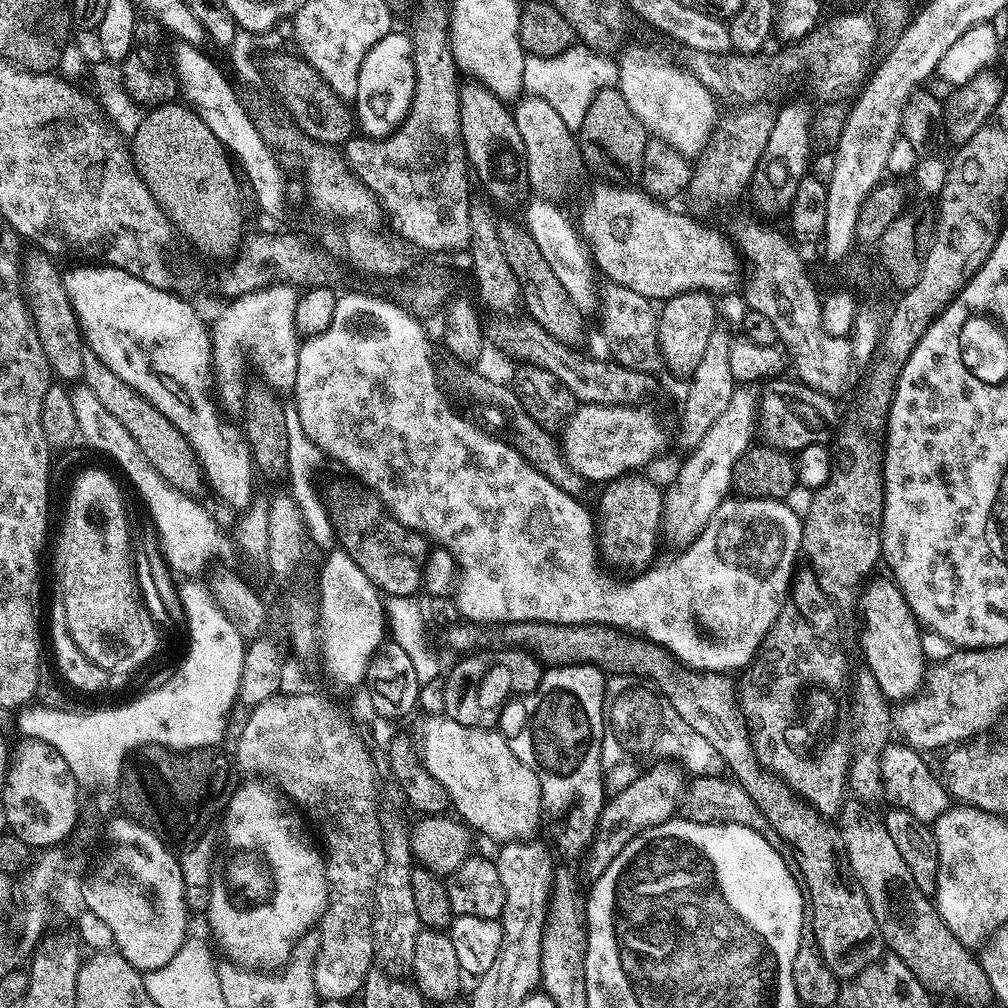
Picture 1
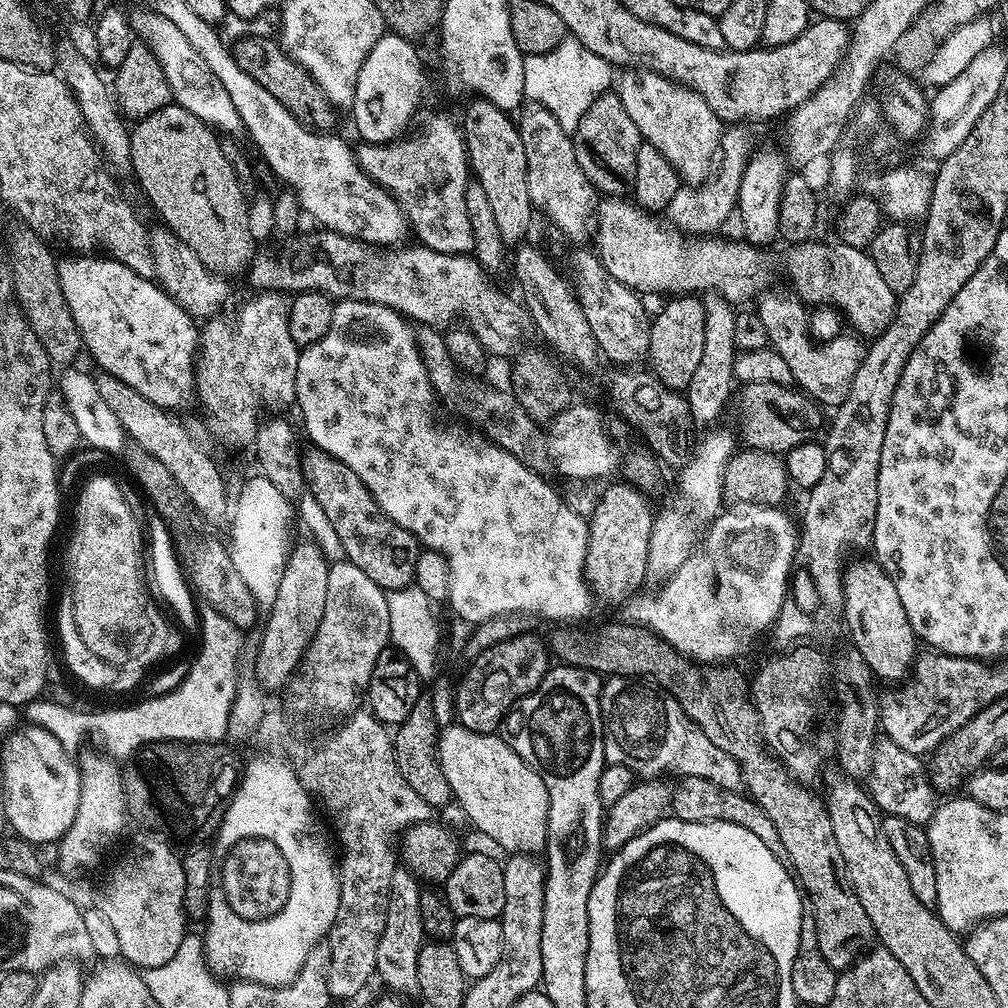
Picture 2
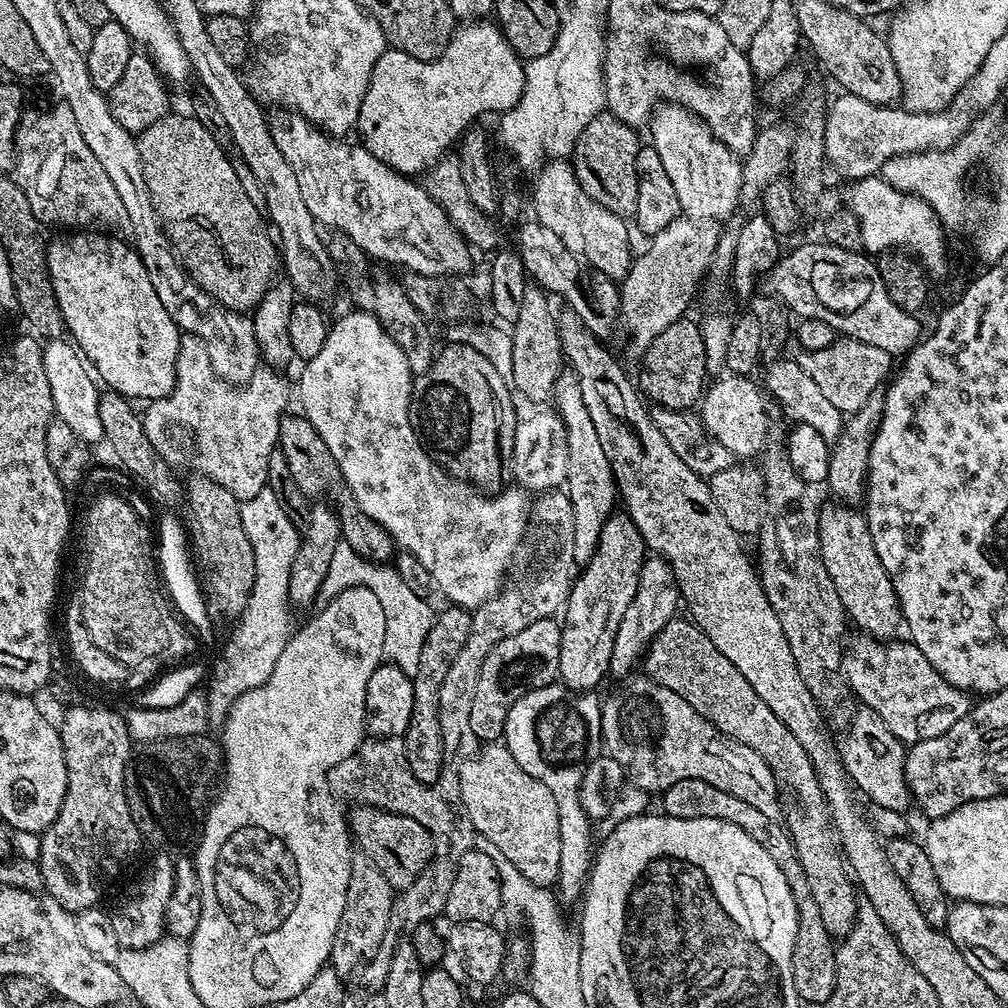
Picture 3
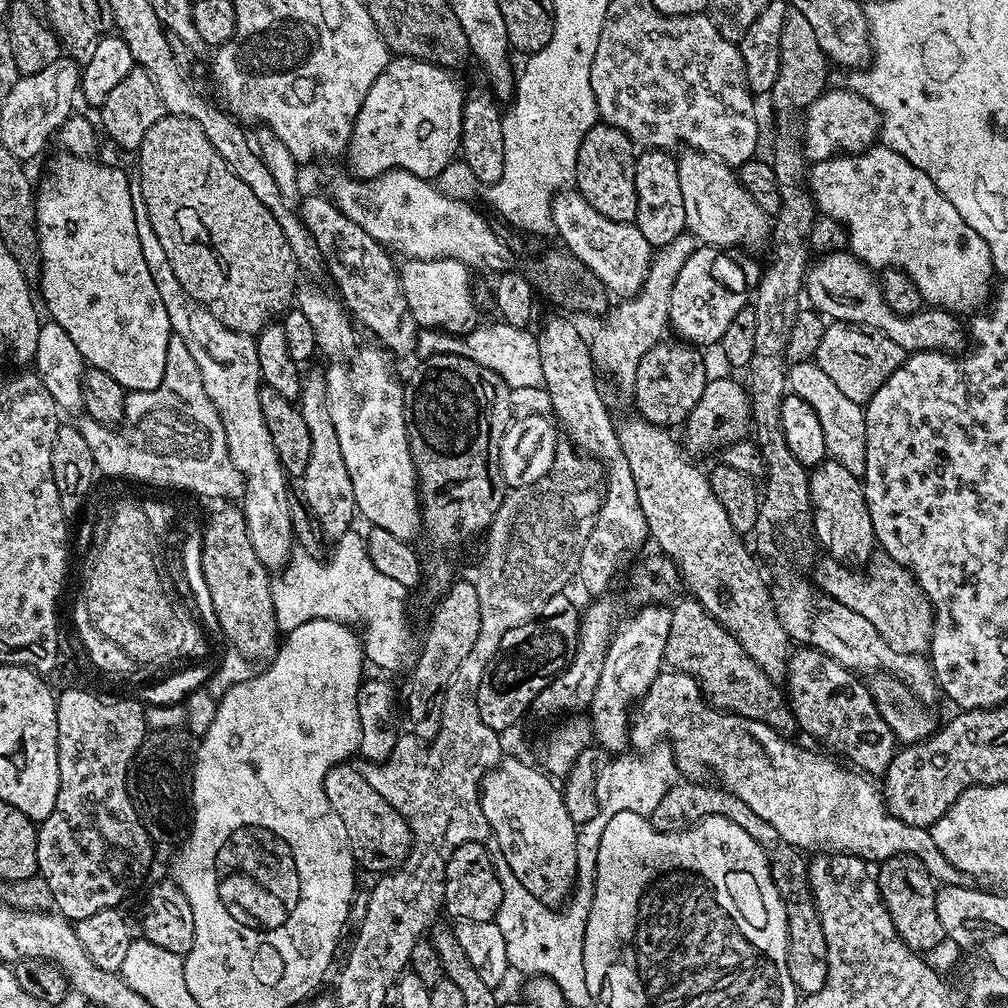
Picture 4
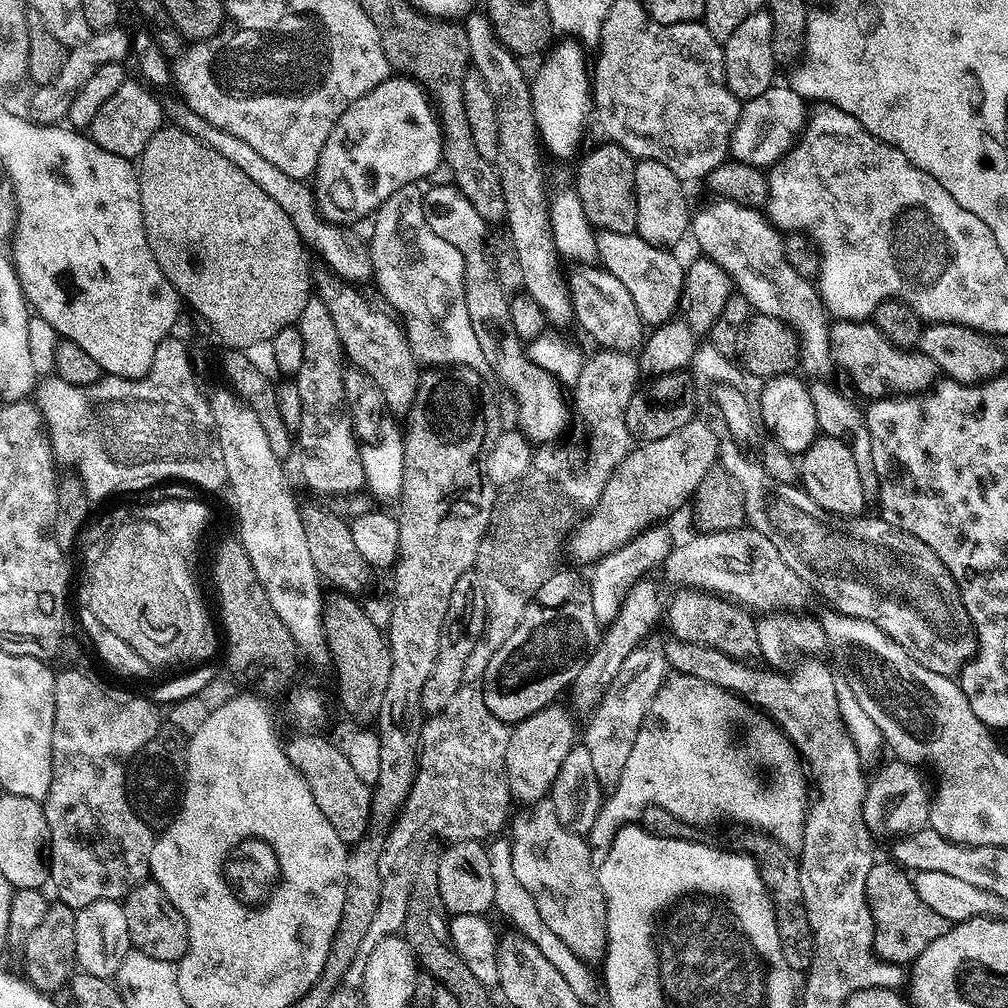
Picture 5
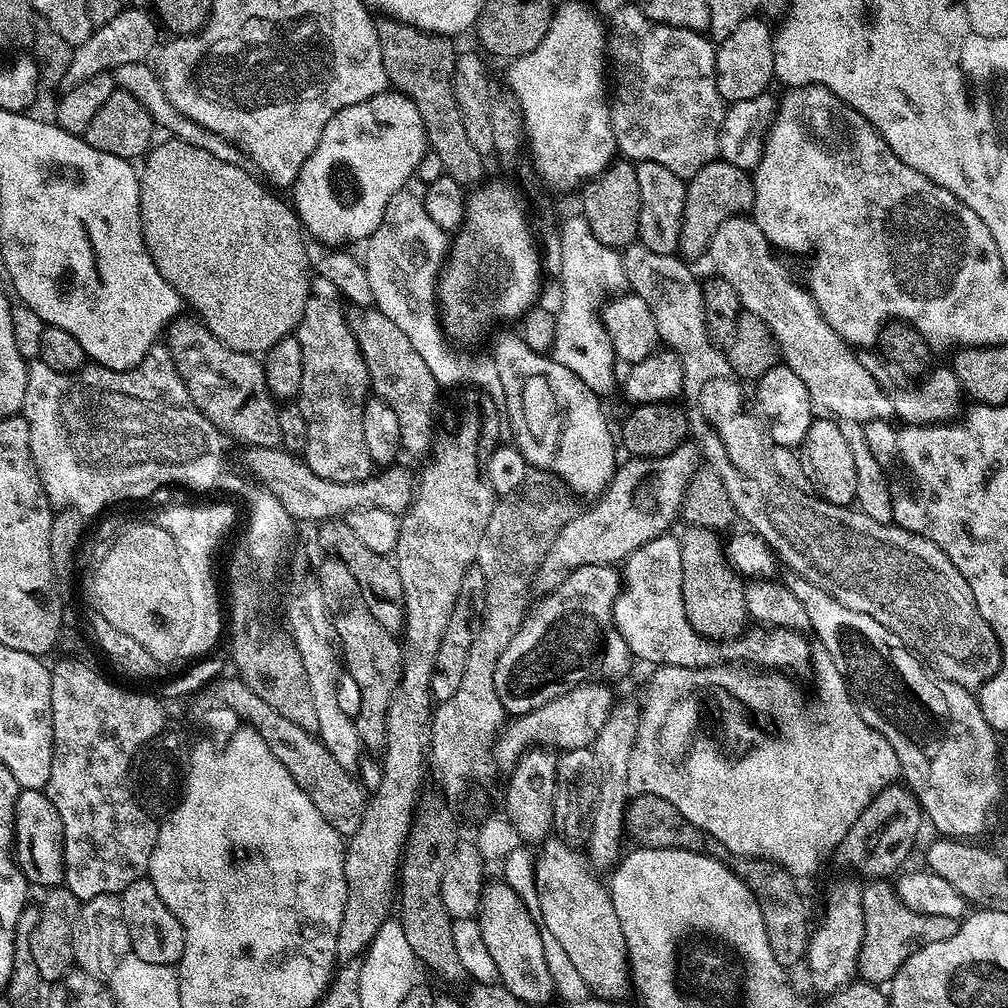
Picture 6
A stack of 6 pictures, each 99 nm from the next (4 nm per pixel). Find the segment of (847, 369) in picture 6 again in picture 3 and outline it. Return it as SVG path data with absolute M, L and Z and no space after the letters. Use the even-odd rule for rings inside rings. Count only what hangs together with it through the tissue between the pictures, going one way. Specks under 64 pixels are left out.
M664 102L652 113L650 147L658 150L662 166L670 177L674 190L678 190L678 202L683 215L699 220L724 222L740 208L742 190L742 160L729 150L707 124L683 104Z

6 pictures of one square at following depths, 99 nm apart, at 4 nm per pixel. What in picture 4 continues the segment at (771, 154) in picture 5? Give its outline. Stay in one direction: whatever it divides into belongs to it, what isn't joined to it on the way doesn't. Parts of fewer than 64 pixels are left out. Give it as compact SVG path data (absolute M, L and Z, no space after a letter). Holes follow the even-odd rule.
M851 90L844 92L825 91L803 113L804 136L802 148L809 161L829 160L831 156L840 154L855 154L864 152L877 143L880 135L880 111L866 98Z

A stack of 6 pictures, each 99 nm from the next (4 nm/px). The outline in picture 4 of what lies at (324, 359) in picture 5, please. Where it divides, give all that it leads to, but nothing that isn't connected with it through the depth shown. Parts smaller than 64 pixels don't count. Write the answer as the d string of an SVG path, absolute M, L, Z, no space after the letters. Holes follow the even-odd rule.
M307 369L306 375L300 382L300 399L298 407L302 418L306 418L306 427L310 430L310 462L306 464L306 470L302 477L304 493L302 499L312 511L316 525L320 528L329 541L335 542L340 536L346 534L353 527L352 516L357 515L356 503L354 502L354 486L350 483L350 474L346 470L346 462L342 462L342 446L338 446L338 430L334 430L334 422L330 418L328 409L328 383L321 369Z

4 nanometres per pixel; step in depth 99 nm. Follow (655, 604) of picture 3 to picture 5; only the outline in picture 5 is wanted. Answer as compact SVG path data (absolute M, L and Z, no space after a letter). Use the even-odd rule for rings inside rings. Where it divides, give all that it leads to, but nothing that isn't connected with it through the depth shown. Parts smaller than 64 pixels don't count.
M641 642L635 650L622 662L618 674L606 690L601 700L596 701L591 709L592 717L588 720L588 729L583 729L582 742L586 750L590 750L590 758L594 765L594 774L598 774L601 789L615 788L622 770L626 770L626 762L630 758L630 750L634 750L634 742L638 738L638 730L648 716L648 707L654 698L660 695L660 688L669 675L668 660L664 657L664 648L653 642Z

